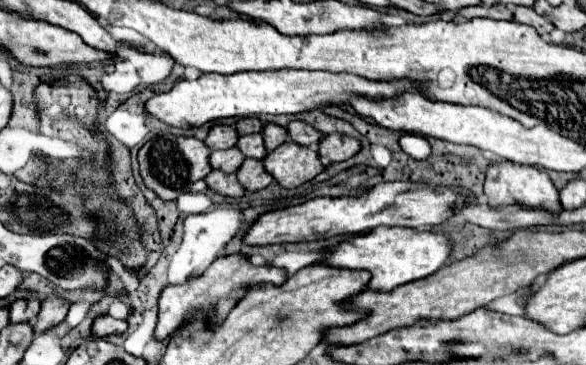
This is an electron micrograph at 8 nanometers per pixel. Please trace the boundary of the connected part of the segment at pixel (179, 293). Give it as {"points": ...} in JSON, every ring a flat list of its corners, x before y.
{"points":[[231,254,217,258,201,276,191,278,183,284,167,286,159,298,159,322,155,328,155,338,165,340,167,336,173,336,173,332,185,322,187,314,191,310,205,310,209,312,209,318,213,322,223,320,229,310,235,306,235,302,245,294,245,286,249,284,283,284,287,280,287,270,275,268,275,266,253,266,247,256,243,254]]}

